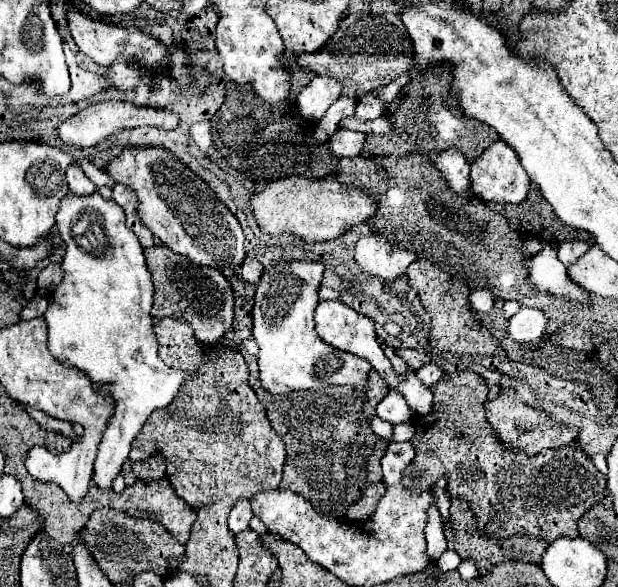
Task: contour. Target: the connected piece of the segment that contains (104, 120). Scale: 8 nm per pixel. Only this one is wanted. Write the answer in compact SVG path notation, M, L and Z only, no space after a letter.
M102 101L102 103L90 105L90 107L82 109L80 113L68 117L64 123L60 123L56 127L56 133L64 145L74 145L78 149L84 149L84 147L94 147L94 145L102 143L106 137L110 137L112 133L122 131L122 129L132 129L132 127L140 127L140 125L156 125L156 127L172 129L172 127L176 127L176 123L178 123L178 119L170 111L162 111L162 109L154 109L154 107L138 107L130 101Z

